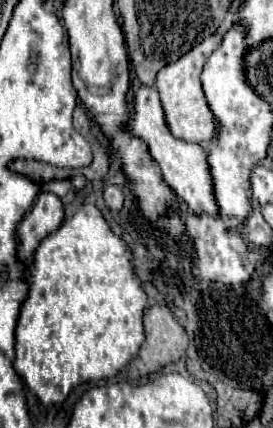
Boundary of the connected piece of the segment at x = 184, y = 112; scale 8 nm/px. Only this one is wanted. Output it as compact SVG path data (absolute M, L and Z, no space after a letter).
M213 33L211 37L207 37L205 41L195 45L189 53L185 53L179 61L165 65L157 73L157 81L155 81L171 133L179 139L199 143L205 147L209 145L209 141L213 141L213 137L217 137L217 121L215 121L215 117L213 117L213 113L205 101L205 93L203 93L199 75L203 71L205 61L217 49L217 45L221 45L221 41L223 41L223 33Z

